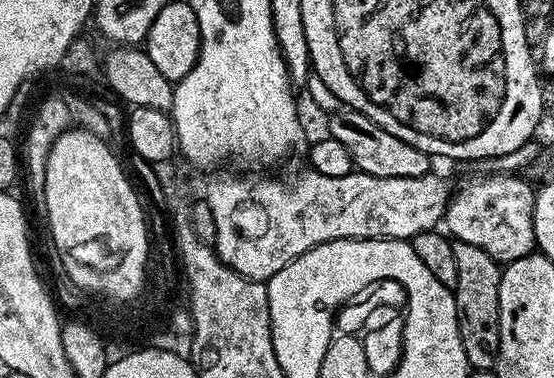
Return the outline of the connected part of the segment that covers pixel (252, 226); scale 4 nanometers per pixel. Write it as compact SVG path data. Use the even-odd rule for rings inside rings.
M313 170L295 184L281 184L262 176L222 176L206 188L205 199L216 202L216 238L213 247L228 267L249 280L272 279L288 262L308 250L333 240L409 240L416 234L433 232L443 223L452 191L442 176L431 174L420 178L376 178L357 170L344 178L328 178Z

